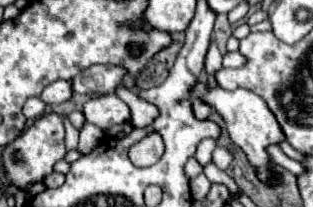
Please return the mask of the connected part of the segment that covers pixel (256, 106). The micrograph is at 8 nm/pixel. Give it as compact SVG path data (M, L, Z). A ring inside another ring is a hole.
M198 80L192 88L192 94L198 96L202 102L206 102L210 108L214 108L226 122L226 128L228 128L228 134L232 138L232 142L236 146L240 146L248 160L256 166L258 170L258 176L262 180L268 180L270 178L270 170L268 170L268 154L266 154L266 146L270 144L278 144L280 140L284 140L284 134L274 118L274 114L270 112L270 108L266 106L266 102L250 92L250 90L244 90L244 88L238 88L238 90L222 90L220 86L216 88L208 88L206 82Z

